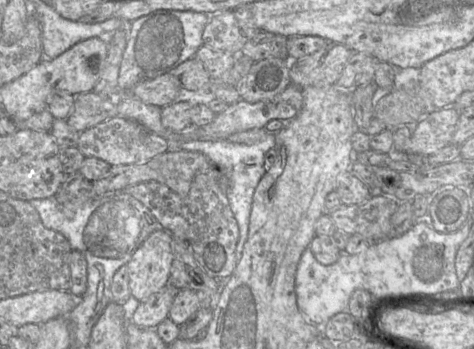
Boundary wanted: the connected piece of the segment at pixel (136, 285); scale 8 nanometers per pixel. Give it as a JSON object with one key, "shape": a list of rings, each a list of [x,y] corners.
{"shape":[[[158,229],[135,250],[127,262],[129,289],[133,297],[144,301],[168,285],[173,261],[172,235]]]}

